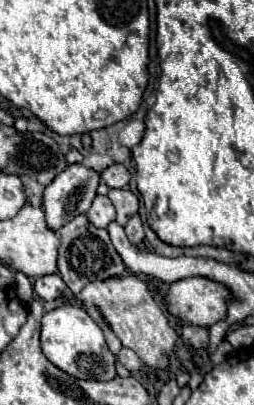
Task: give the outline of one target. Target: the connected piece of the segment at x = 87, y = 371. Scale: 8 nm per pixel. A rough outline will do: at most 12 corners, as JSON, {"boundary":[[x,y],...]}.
{"boundary":[[79,305],[43,315],[41,349],[77,379],[111,381],[115,357]]}

